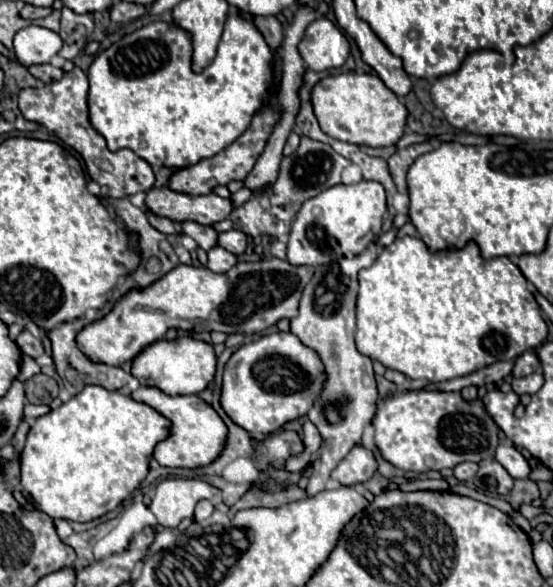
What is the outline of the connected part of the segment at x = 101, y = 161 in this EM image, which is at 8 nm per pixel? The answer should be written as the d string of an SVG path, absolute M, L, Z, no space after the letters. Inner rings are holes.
M74 67L60 81L52 81L42 87L26 87L18 95L18 107L28 121L36 121L44 125L62 143L66 143L76 153L80 153L86 163L88 175L100 185L102 193L106 193L108 197L122 199L138 191L152 189L154 185L152 167L130 149L120 149L112 153L106 147L104 137L98 135L96 129L92 129L92 123L88 117L88 77L80 67Z

